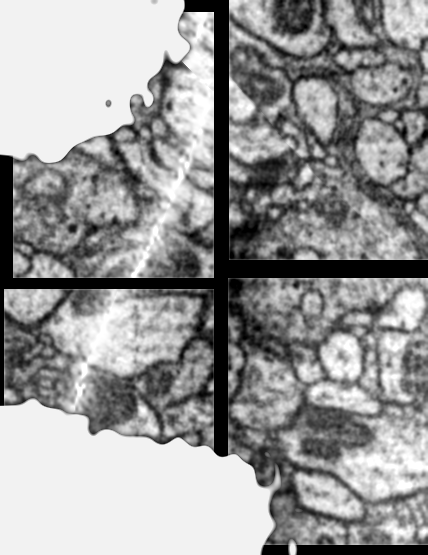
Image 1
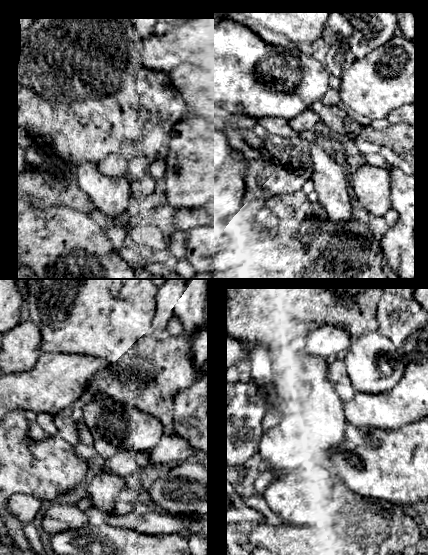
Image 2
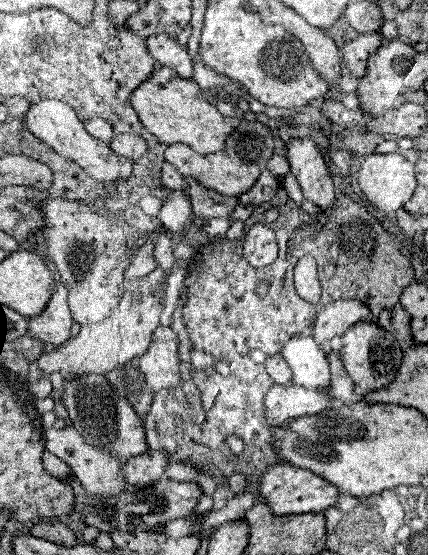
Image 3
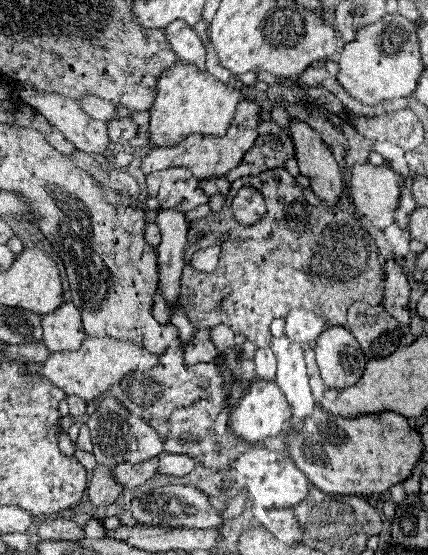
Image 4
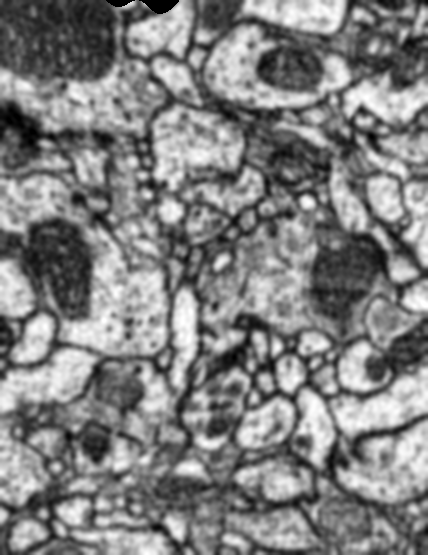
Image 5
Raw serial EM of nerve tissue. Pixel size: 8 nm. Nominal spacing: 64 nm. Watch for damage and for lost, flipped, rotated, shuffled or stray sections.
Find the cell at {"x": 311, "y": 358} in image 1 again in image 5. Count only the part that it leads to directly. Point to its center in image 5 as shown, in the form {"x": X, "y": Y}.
{"x": 291, "y": 373}

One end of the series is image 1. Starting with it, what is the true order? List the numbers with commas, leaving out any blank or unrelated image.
1, 3, 4, 2, 5

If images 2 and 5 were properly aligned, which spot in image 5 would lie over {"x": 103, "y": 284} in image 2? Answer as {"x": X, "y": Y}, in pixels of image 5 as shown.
{"x": 117, "y": 275}

